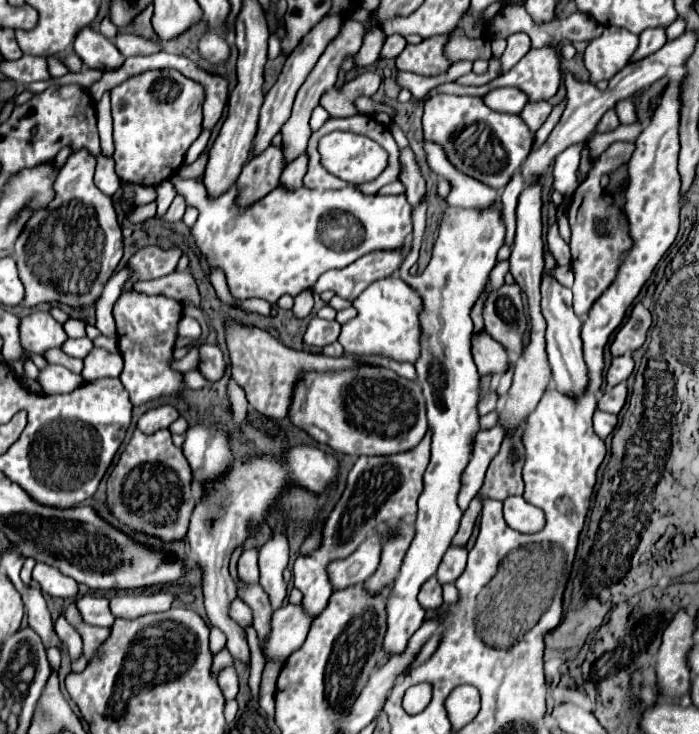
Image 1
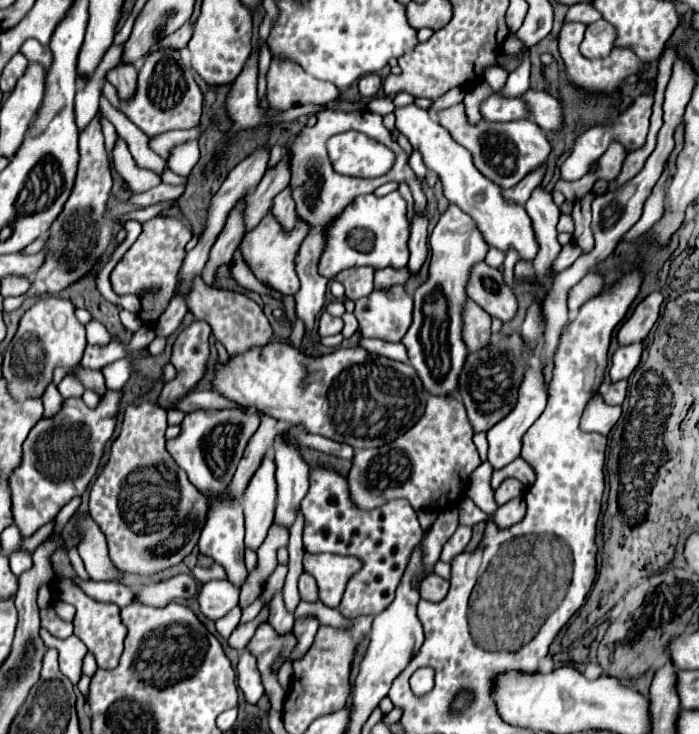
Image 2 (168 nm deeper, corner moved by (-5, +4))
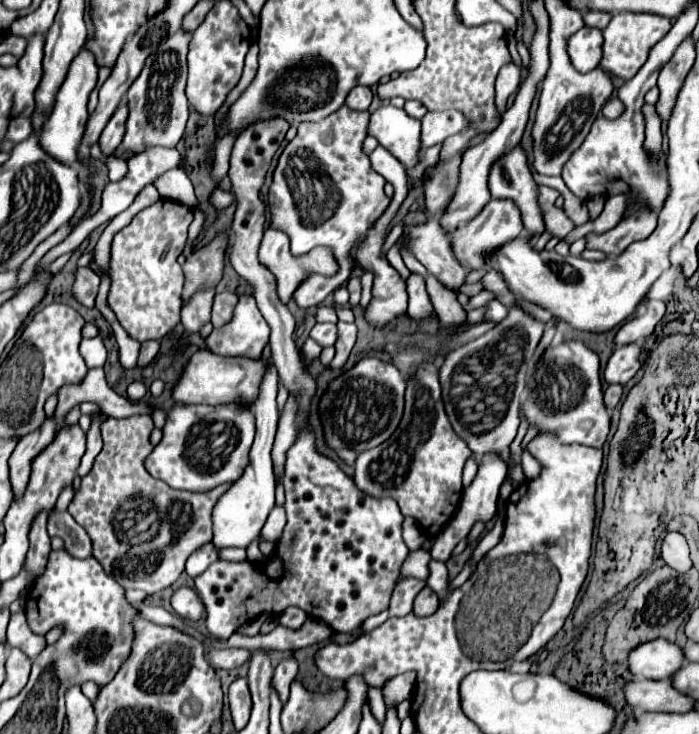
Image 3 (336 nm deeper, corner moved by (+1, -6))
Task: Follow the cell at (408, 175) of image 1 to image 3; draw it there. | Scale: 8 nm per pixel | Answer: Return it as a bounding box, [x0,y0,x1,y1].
[406,274,434,320]

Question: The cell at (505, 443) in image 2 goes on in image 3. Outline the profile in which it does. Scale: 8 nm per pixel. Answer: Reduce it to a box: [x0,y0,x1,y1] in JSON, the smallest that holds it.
[430,452,506,562]

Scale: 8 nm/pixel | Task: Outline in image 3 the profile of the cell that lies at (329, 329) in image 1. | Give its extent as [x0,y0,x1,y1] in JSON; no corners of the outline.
[310,324,336,346]

